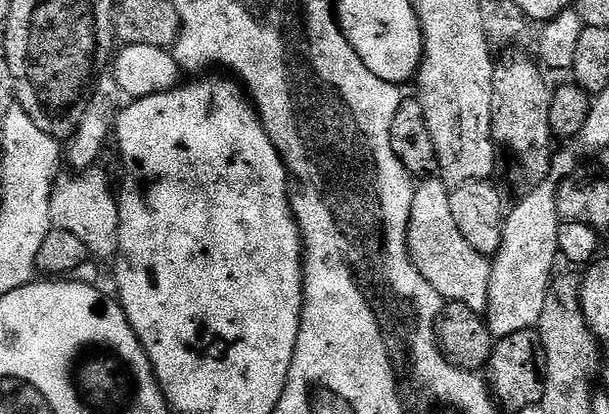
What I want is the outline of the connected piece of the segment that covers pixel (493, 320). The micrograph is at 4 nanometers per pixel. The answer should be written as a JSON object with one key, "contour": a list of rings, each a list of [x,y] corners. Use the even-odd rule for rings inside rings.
{"contour":[[[557,149],[552,155],[552,167],[545,182],[539,182],[537,186],[531,187],[528,195],[517,204],[516,207],[507,211],[504,220],[504,235],[500,251],[491,259],[492,275],[490,276],[490,296],[488,297],[488,308],[486,321],[493,339],[499,340],[506,336],[514,336],[514,332],[522,332],[539,327],[542,312],[549,309],[548,289],[552,286],[552,269],[558,263],[558,232],[562,221],[556,203],[556,192],[561,182],[566,181],[571,174],[576,173],[578,163],[576,154],[572,150]]]}

